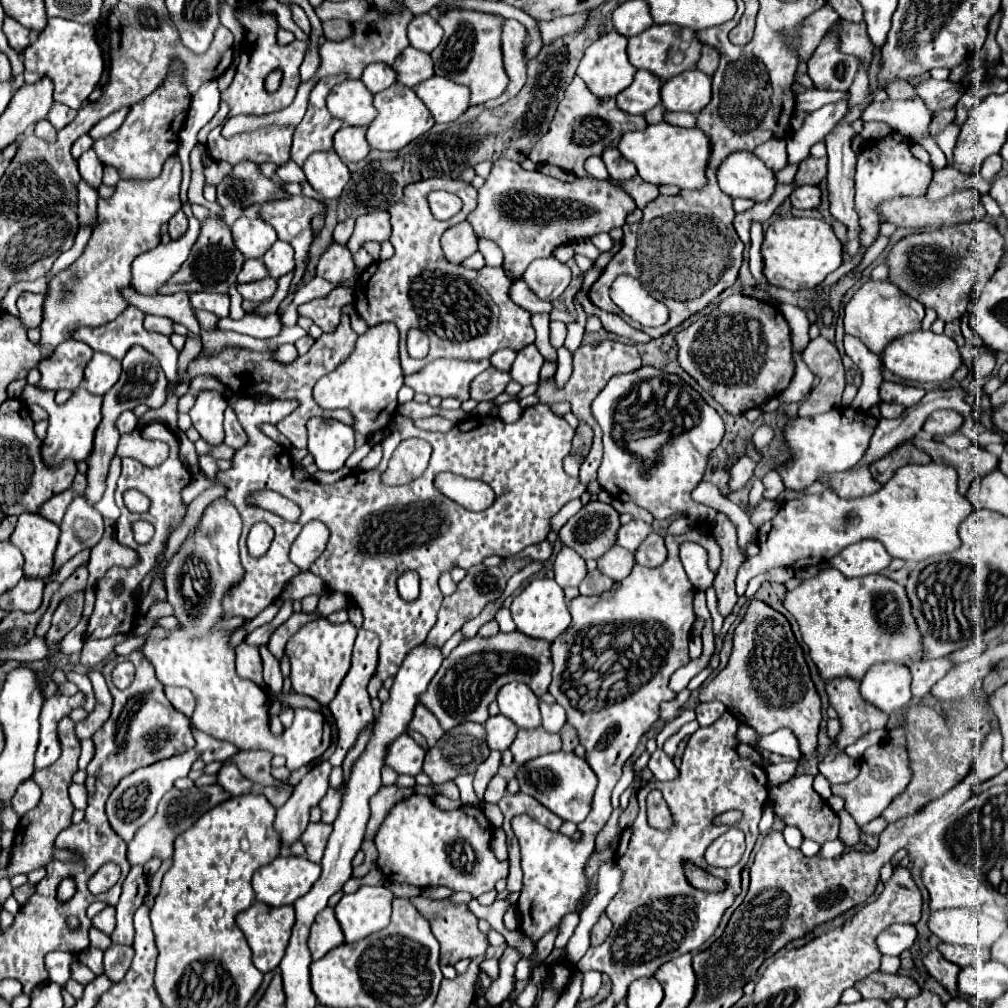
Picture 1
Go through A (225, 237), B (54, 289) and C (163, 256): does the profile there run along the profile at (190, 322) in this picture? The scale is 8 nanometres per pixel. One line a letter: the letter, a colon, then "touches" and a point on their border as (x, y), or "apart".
A: touches (175, 292)
B: touches (122, 295)
C: touches (142, 294)

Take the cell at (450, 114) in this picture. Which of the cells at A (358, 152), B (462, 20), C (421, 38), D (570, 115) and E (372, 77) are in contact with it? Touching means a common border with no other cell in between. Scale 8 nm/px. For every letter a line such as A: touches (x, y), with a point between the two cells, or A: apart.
A: apart
B: touches (457, 83)
C: apart
D: apart
E: apart

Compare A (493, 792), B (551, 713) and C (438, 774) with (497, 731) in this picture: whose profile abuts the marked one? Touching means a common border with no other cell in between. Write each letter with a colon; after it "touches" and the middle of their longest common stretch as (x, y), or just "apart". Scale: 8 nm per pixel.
A: apart
B: apart
C: touches (486, 738)

